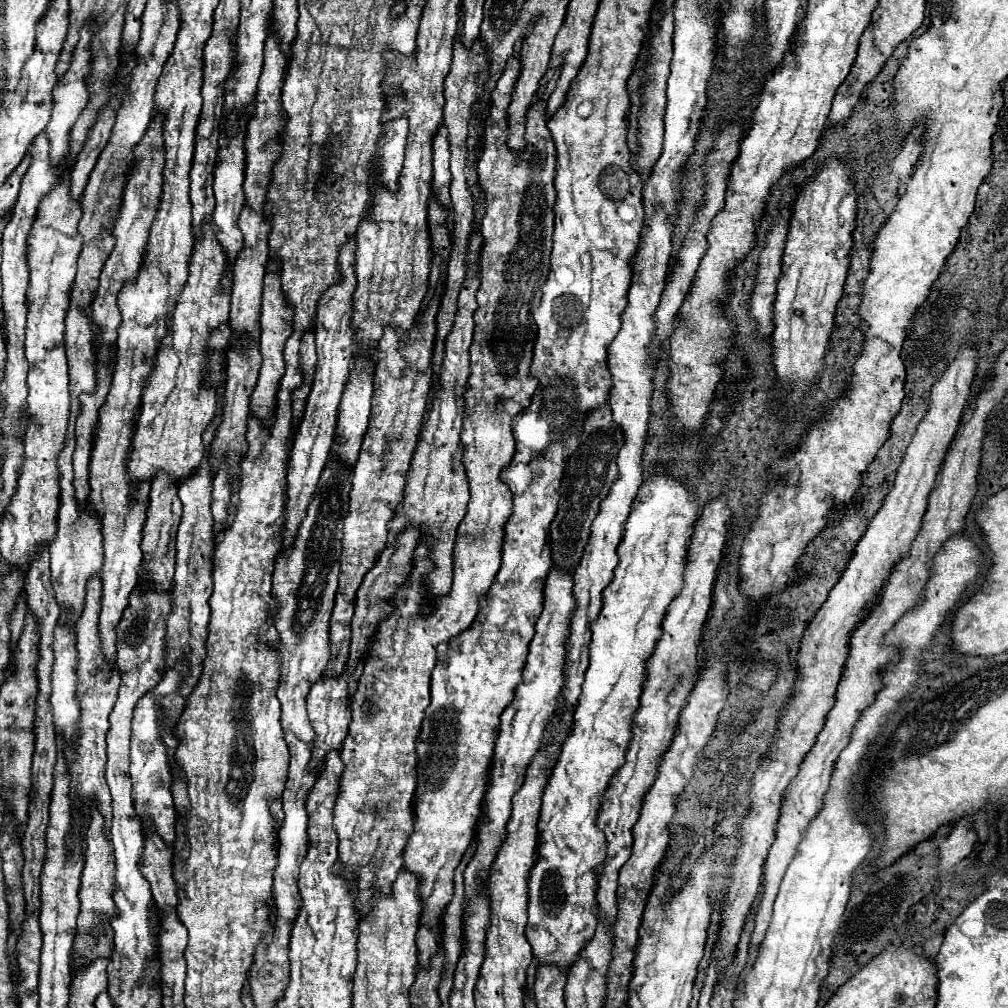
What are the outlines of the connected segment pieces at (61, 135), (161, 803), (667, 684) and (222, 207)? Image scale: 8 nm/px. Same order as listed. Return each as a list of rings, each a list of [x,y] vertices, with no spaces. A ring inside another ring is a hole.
[[[83,27],[81,39],[75,45],[75,57],[71,61],[71,67],[67,69],[67,75],[57,81],[55,91],[53,91],[53,111],[51,111],[51,121],[45,129],[49,137],[49,159],[51,165],[63,165],[63,161],[69,157],[69,133],[71,127],[75,125],[75,119],[83,107],[89,103],[89,91],[87,91],[87,43],[91,43],[91,33],[89,27]]]
[[[181,661],[177,663],[171,671],[165,673],[165,677],[159,681],[159,685],[143,695],[139,699],[135,715],[133,715],[133,737],[131,737],[131,779],[133,779],[133,799],[135,799],[135,809],[139,817],[151,817],[153,819],[153,829],[159,833],[159,837],[167,843],[175,843],[175,809],[173,809],[173,797],[169,791],[171,785],[171,769],[169,769],[169,759],[165,753],[165,745],[159,739],[159,721],[161,721],[161,709],[155,703],[157,697],[173,693],[181,681],[183,673],[187,671],[187,665]]]
[[[721,497],[705,505],[705,509],[701,511],[701,519],[695,523],[695,535],[691,537],[691,547],[687,553],[687,571],[683,573],[683,591],[671,601],[671,607],[663,617],[663,635],[659,637],[659,643],[651,659],[647,661],[647,679],[643,685],[643,695],[639,699],[641,707],[639,711],[635,711],[631,729],[633,737],[631,747],[627,747],[625,767],[621,767],[615,773],[615,779],[611,779],[611,787],[605,791],[603,807],[599,809],[597,827],[605,833],[607,839],[607,859],[599,865],[597,903],[599,915],[607,915],[607,919],[615,919],[617,915],[617,875],[631,855],[631,829],[639,819],[643,795],[651,789],[651,783],[655,781],[661,755],[667,751],[675,735],[679,711],[685,707],[687,695],[693,687],[697,643],[701,639],[701,629],[711,607],[711,591],[715,583],[715,571],[719,569],[723,557],[729,515],[731,511],[727,507],[727,499]]]
[[[239,135],[239,139],[231,139],[231,147],[227,147],[227,151],[219,151],[219,163],[215,167],[213,191],[215,191],[213,223],[219,227],[217,239],[227,249],[229,259],[233,261],[237,257],[237,253],[241,251],[241,243],[243,243],[241,231],[237,227],[239,211],[245,205],[245,195],[243,195],[243,135]]]

